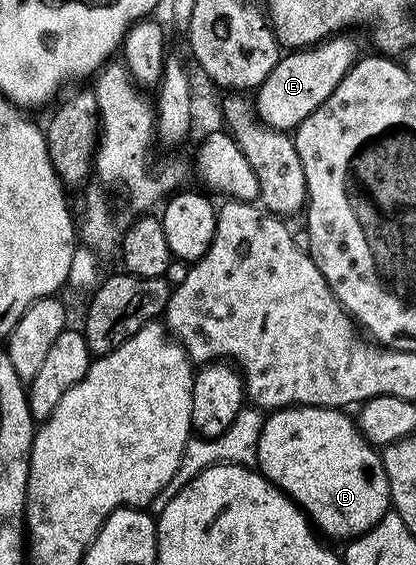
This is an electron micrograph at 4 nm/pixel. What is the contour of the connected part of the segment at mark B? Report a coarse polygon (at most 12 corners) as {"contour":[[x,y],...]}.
{"contour":[[344,409],[274,410],[256,469],[326,539],[391,510]]}

